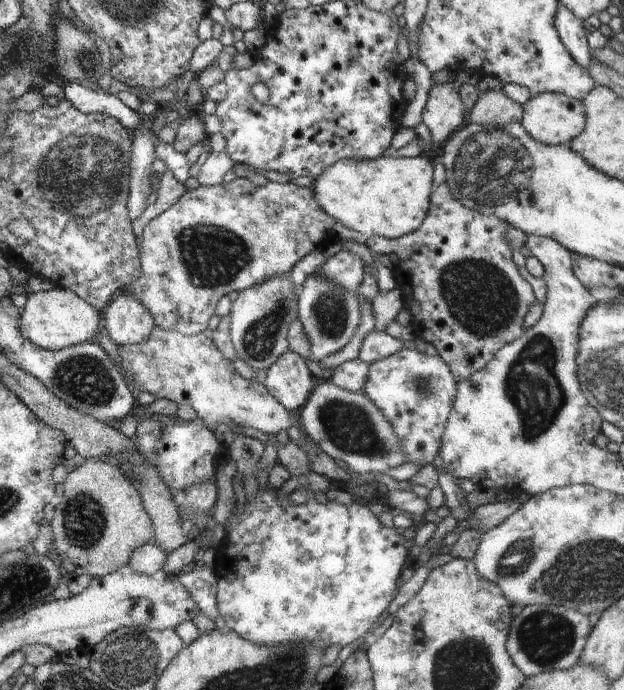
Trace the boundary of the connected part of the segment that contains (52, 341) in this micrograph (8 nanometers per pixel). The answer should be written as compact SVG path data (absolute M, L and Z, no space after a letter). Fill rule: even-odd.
M55 287L48 291L29 292L21 312L20 332L32 344L51 351L71 347L99 337L101 330L99 312L71 290Z

